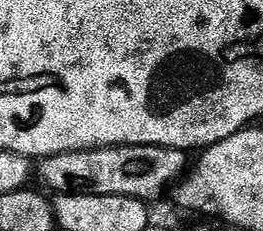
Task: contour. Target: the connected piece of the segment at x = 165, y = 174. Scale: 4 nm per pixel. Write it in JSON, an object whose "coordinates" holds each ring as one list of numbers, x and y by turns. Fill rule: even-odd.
{"coordinates":[[112,145,106,149,80,149,44,158,39,165,39,177,41,173,41,181,46,185,44,188,53,195,111,195,154,203,186,176,191,165,189,157,186,150,162,145]]}

